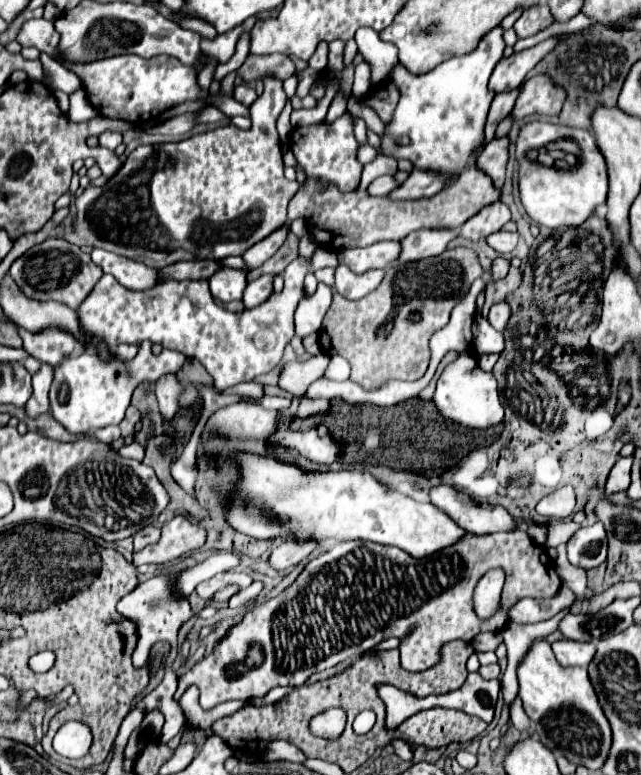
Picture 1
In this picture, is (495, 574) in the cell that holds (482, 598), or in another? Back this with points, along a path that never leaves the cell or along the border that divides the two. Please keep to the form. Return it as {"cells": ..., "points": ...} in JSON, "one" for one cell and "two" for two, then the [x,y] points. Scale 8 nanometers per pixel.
{"cells":"one","points":[[491,586]]}

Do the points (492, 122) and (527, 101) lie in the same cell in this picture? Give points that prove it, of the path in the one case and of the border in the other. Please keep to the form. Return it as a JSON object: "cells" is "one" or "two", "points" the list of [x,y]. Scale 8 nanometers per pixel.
{"cells":"two","points":[[494,138],[499,123],[510,116],[517,102],[520,88]]}

